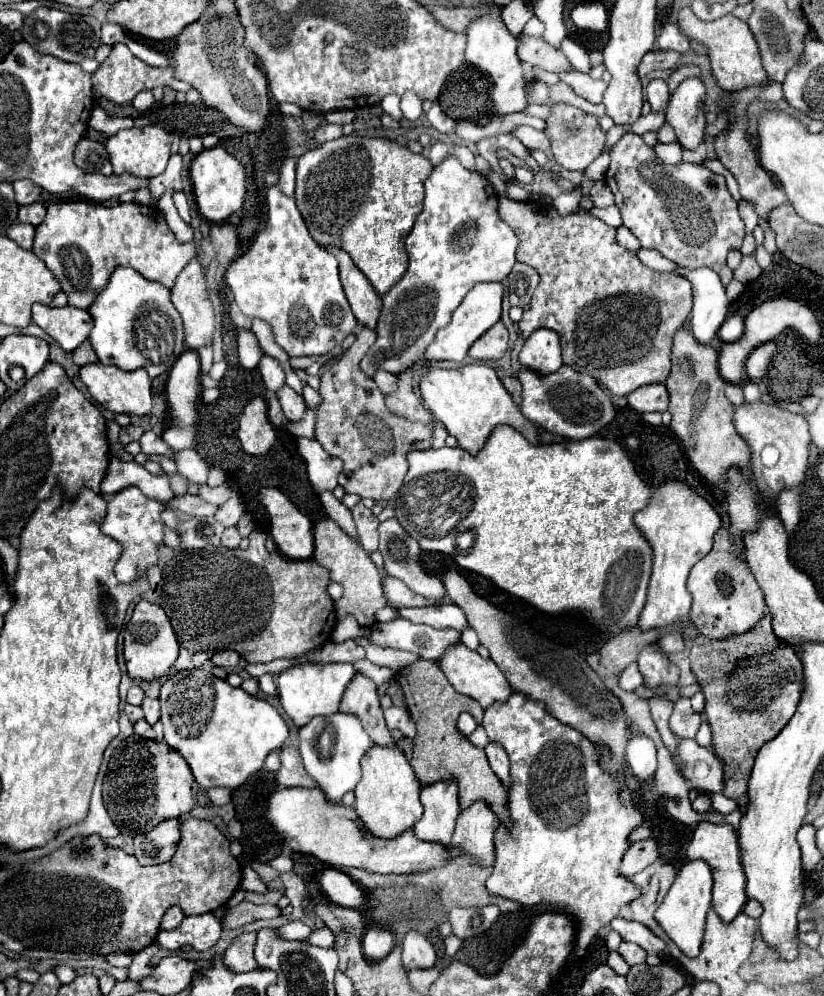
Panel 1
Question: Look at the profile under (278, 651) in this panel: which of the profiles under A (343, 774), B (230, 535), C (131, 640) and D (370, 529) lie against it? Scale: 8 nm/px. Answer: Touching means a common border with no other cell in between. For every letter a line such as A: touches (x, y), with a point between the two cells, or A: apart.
A: apart
B: touches (229, 548)
C: touches (173, 632)
D: apart

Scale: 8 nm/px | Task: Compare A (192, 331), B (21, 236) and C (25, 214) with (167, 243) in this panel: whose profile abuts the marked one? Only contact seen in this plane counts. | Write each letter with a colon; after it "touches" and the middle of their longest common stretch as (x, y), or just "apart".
A: touches (181, 271)
B: touches (33, 238)
C: touches (43, 217)

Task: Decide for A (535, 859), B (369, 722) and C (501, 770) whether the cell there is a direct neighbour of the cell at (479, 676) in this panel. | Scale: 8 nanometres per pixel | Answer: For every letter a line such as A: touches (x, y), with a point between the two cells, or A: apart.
A: touches (499, 701)
B: apart
C: apart

